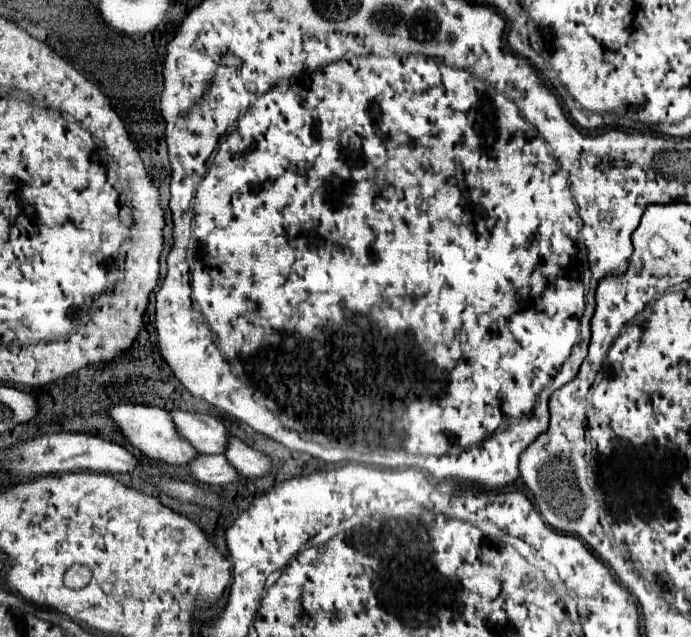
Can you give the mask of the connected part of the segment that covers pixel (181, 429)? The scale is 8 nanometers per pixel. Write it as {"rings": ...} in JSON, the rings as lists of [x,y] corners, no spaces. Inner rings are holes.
{"rings":[[[171,410],[177,434],[185,438],[199,454],[223,454],[227,442],[225,426],[207,414],[191,414],[183,410]]]}

